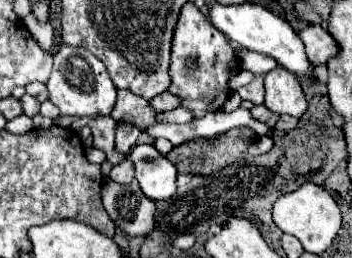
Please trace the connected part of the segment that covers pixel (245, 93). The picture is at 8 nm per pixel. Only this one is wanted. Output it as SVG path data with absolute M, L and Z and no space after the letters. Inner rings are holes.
M255 76L255 80L251 84L239 88L237 94L243 100L251 100L253 104L263 104L263 98L265 98L265 92L263 92L263 76Z

